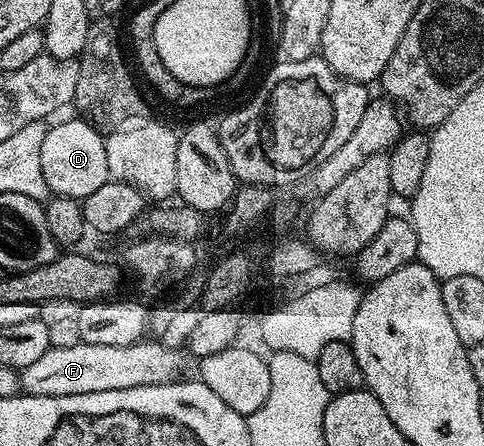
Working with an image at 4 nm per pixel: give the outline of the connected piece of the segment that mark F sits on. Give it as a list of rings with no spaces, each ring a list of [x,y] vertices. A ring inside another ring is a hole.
[[[144,338],[133,346],[93,346],[80,342],[77,346],[51,348],[33,366],[19,372],[22,391],[28,396],[68,396],[69,394],[93,394],[101,390],[129,390],[133,386],[157,386],[173,384],[188,375],[187,367],[192,367],[193,360],[182,347],[174,348],[171,344],[158,344],[157,341]]]

